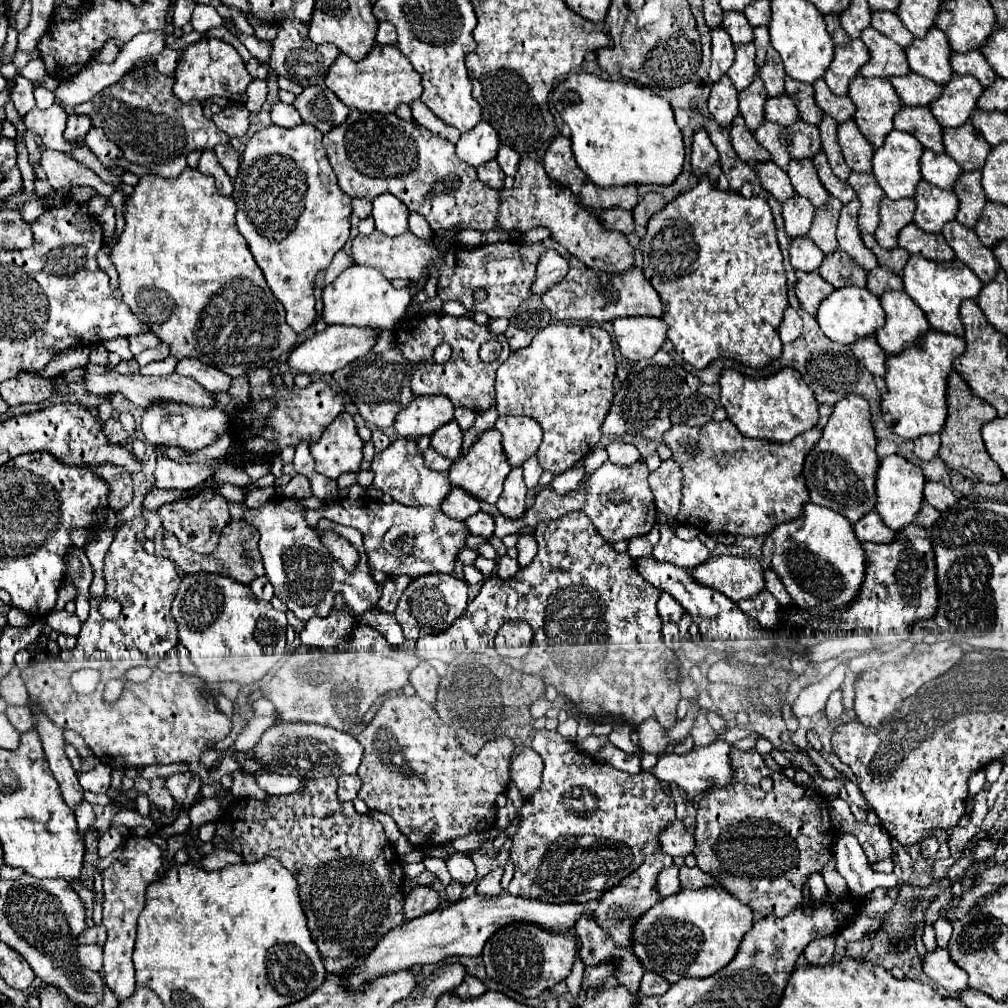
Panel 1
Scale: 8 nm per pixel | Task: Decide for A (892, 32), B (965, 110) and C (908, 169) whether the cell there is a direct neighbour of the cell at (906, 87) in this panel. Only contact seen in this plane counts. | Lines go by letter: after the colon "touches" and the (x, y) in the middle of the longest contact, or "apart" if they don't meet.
A: apart
B: touches (937, 96)
C: apart

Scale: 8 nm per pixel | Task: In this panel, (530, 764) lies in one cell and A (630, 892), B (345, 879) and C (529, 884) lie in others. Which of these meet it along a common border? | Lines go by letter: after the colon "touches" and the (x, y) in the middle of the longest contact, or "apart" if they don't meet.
A: apart
B: apart
C: touches (541, 770)

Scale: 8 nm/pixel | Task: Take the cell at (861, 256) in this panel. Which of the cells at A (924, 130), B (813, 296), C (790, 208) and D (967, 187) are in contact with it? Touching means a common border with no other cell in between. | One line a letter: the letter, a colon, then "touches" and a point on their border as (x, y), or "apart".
A: apart
B: apart
C: apart
D: apart

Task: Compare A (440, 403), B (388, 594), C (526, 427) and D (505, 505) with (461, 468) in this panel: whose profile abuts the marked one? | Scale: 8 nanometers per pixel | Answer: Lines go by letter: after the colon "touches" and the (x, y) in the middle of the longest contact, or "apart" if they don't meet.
A: apart
B: apart
C: touches (502, 447)
D: touches (503, 486)

